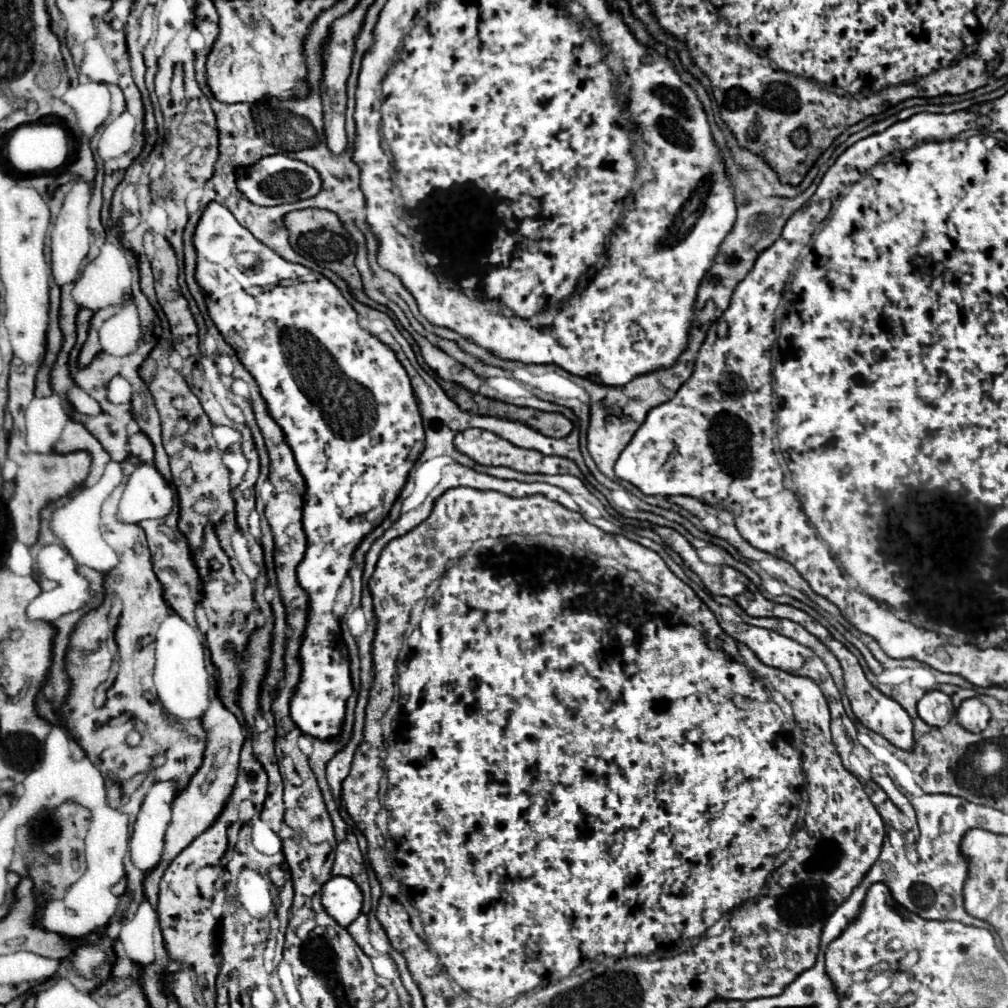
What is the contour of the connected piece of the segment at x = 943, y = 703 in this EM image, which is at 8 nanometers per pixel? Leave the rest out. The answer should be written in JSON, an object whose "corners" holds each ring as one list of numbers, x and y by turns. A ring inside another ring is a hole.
{"corners":[[940,690,926,692,918,702,918,714,930,726,946,726,952,712,954,712,954,706,950,696]]}

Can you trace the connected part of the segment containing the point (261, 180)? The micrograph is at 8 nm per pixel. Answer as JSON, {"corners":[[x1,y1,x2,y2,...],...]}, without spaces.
{"corners":[[284,154,266,156,254,166,250,166,248,170,240,170,236,182,240,192,258,206,276,206,276,204,288,204,296,200,308,200,316,196,322,188,322,178,312,166,294,158,288,158]]}

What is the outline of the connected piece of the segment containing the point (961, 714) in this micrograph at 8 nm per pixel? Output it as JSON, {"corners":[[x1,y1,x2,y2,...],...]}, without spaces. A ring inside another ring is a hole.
{"corners":[[968,698,956,710,956,718,968,732,982,732,988,726,990,712,978,698]]}

